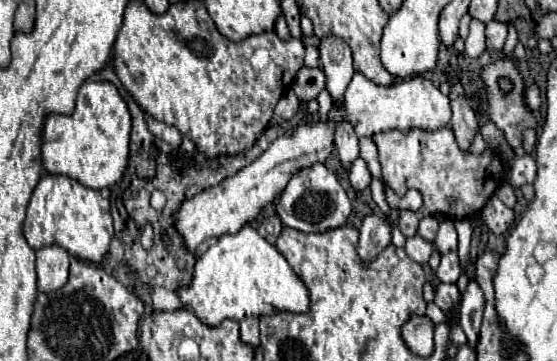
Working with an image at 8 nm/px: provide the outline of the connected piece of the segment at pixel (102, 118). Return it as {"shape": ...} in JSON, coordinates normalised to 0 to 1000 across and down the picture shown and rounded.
{"shape":[[[160,219],[145,235],[138,296],[131,319],[88,319],[77,357],[77,463],[88,479],[110,479],[160,512],[160,524],[185,524],[206,512],[232,440],[235,313],[214,263],[210,241],[196,224]]]}

